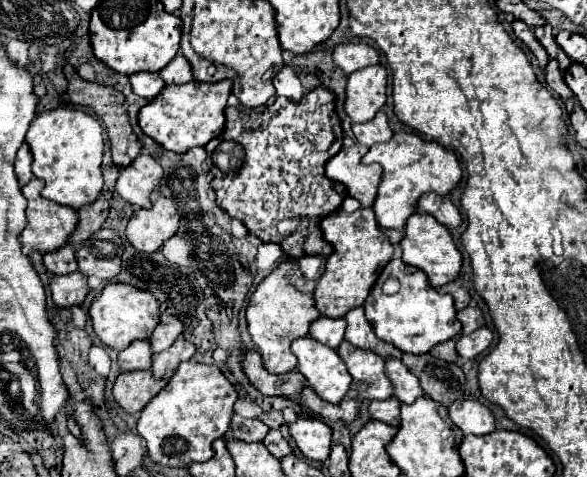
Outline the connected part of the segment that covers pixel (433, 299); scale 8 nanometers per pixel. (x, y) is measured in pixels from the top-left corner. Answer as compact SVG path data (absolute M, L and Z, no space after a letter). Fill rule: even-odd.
M392 259L380 273L376 285L372 287L364 303L364 309L366 319L370 321L370 325L382 341L398 347L404 353L414 355L428 353L434 347L430 351L432 357L438 357L442 361L456 361L456 341L452 337L460 333L462 325L460 321L456 321L454 301L450 295L440 295L434 287L430 287L426 275L418 271L418 267L406 265L402 259ZM388 277L396 277L400 281L400 291L396 295L384 295L380 289Z

